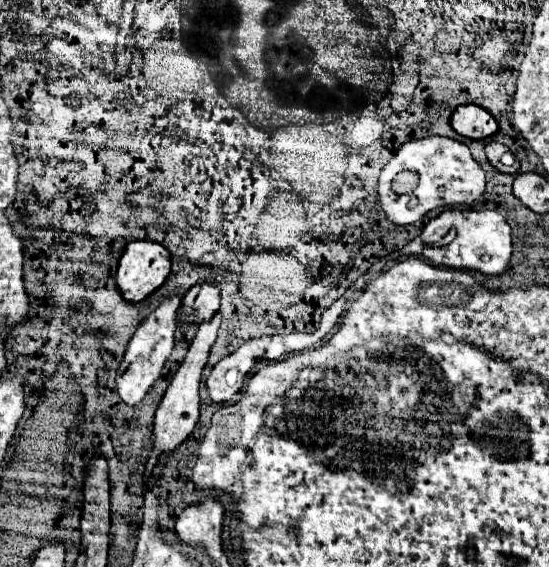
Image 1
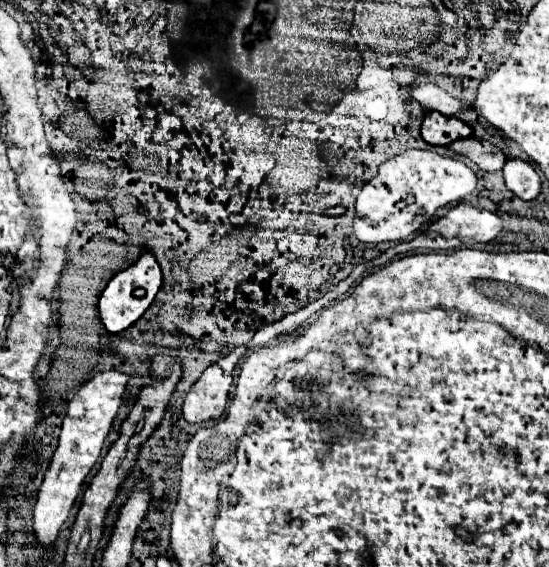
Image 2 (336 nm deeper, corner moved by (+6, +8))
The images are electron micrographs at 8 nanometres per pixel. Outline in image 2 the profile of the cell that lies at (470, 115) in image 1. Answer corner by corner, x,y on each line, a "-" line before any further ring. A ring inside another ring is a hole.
426,112
422,122
422,138
432,146
448,146
458,138
470,138
472,128
458,118
442,116
440,112

